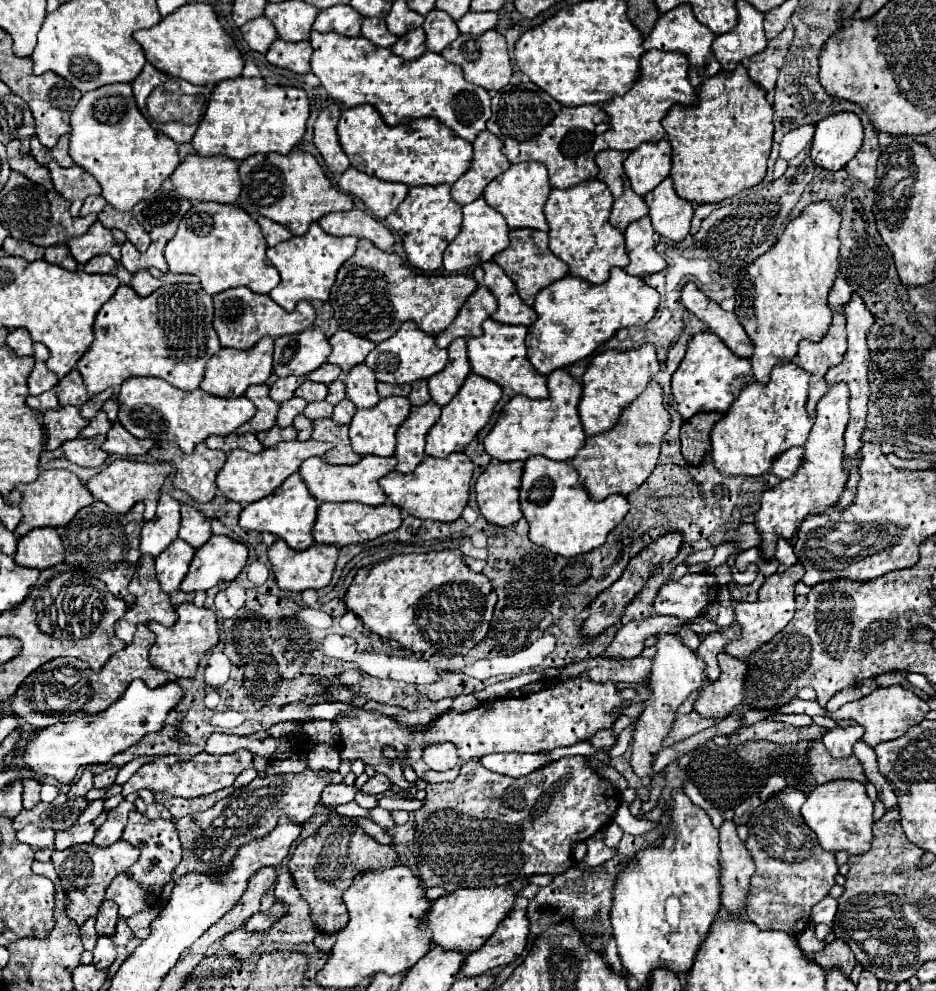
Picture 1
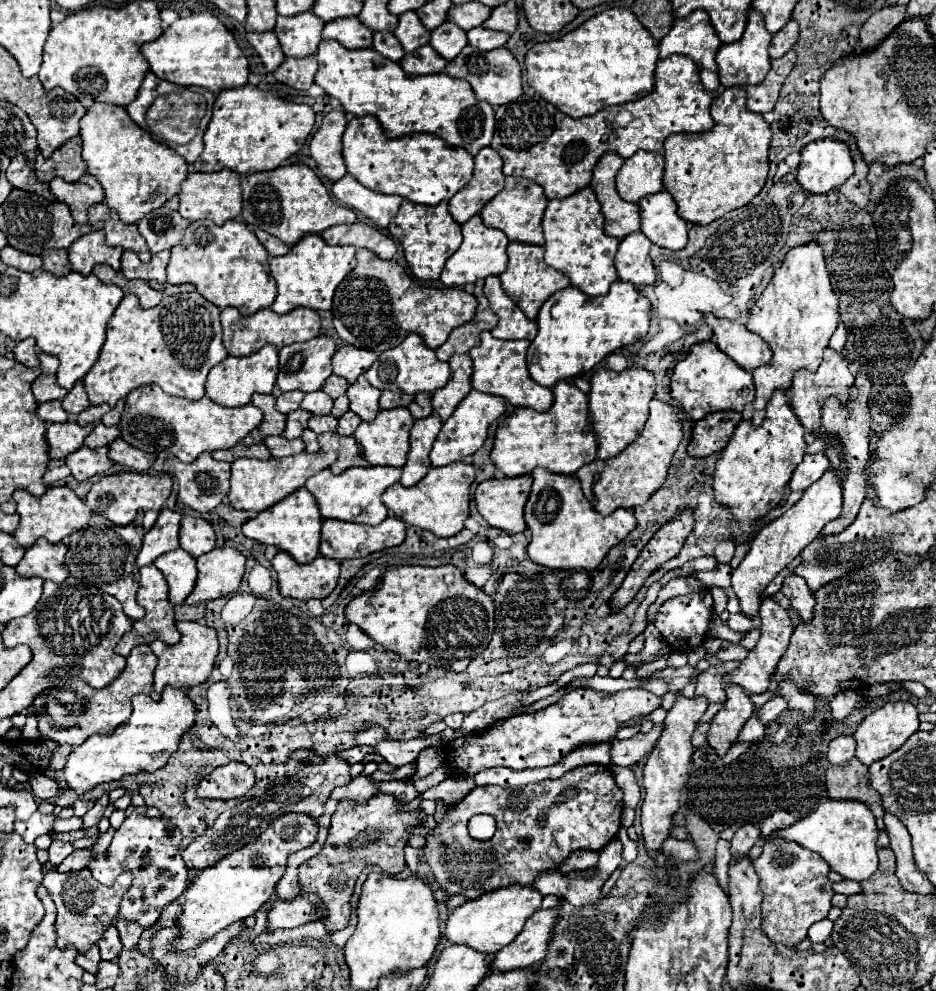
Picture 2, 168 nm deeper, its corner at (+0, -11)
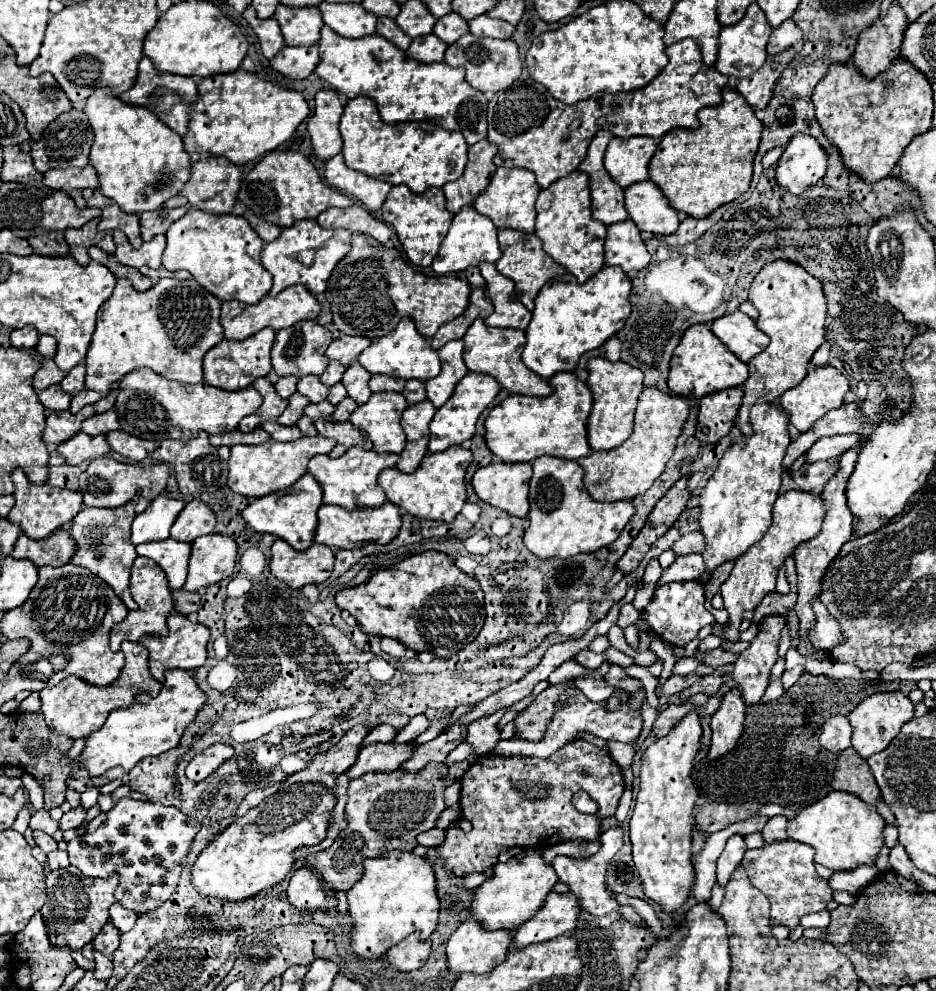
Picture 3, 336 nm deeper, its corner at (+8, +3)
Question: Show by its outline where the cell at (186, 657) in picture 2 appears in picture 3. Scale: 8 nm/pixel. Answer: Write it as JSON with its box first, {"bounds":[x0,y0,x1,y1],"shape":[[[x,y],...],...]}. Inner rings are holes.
{"bounds":[138,612,210,682],"shape":[[[172,612],[168,616],[168,636],[142,636],[138,642],[144,644],[150,652],[150,672],[158,682],[164,682],[164,672],[168,668],[196,670],[206,662],[206,644],[210,640],[210,628],[204,628],[200,622],[190,622],[188,616]]]}

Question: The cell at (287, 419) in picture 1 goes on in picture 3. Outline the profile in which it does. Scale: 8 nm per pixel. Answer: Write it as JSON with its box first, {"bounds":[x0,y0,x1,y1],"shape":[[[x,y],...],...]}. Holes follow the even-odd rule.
{"bounds":[278,392,310,426],"shape":[[[296,392],[292,398],[288,398],[286,412],[278,418],[278,422],[280,422],[280,424],[284,424],[284,426],[292,426],[292,424],[296,424],[296,420],[302,416],[302,412],[304,412],[306,404],[310,404],[310,400],[308,400],[306,396],[302,396],[302,394],[298,394],[298,392]]]}

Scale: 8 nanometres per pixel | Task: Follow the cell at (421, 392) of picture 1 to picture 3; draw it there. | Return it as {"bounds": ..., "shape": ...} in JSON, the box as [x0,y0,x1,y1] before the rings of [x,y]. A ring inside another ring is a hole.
{"bounds":[402,380,426,404],"shape":[[[406,380],[406,386],[402,390],[404,398],[408,400],[408,404],[416,404],[422,402],[426,398],[426,390],[424,390],[424,382],[420,380]]]}

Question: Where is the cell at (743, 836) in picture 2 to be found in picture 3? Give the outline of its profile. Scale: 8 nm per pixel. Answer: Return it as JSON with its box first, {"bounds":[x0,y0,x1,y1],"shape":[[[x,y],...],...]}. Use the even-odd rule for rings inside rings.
{"bounds":[718,834,746,886],"shape":[[[734,834],[728,838],[726,848],[722,852],[722,856],[718,858],[718,882],[722,886],[726,886],[726,882],[730,880],[730,874],[736,870],[736,866],[742,862],[742,856],[746,852],[746,844],[744,838],[740,834]]]}

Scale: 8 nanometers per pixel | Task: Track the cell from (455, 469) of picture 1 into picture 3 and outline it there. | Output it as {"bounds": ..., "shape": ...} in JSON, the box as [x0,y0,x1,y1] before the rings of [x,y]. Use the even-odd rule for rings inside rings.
{"bounds":[378,446,472,522],"shape":[[[450,446],[440,454],[426,454],[418,470],[412,474],[402,474],[396,468],[386,468],[378,476],[378,484],[382,486],[386,498],[392,504],[410,512],[412,516],[420,516],[424,520],[436,520],[436,522],[452,522],[466,502],[464,474],[470,462],[472,462],[470,450],[462,446]]]}

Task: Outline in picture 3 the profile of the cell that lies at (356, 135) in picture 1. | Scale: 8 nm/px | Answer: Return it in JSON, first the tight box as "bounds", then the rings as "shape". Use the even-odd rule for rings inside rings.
{"bounds":[340,96,468,194],"shape":[[[362,96],[344,106],[340,134],[344,142],[342,156],[348,168],[388,184],[406,184],[416,194],[460,178],[468,158],[468,144],[460,132],[448,132],[432,122],[386,124],[380,120],[374,100]]]}

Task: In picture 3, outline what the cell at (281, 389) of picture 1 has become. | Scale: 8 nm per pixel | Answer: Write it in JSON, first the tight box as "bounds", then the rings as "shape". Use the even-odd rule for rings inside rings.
{"bounds":[274,376,298,398],"shape":[[[296,376],[280,378],[280,380],[274,384],[276,394],[278,394],[280,398],[290,398],[290,396],[296,392],[296,382],[298,382],[298,378],[296,378]]]}

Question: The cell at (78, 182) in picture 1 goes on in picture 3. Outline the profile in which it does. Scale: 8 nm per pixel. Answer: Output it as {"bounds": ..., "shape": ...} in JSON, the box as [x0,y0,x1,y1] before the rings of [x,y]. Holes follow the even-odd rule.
{"bounds":[44,164,98,208],"shape":[[[88,164],[86,168],[66,168],[66,170],[48,170],[44,174],[44,184],[52,190],[64,190],[76,202],[78,208],[86,208],[82,198],[84,188],[98,188],[98,174]]]}

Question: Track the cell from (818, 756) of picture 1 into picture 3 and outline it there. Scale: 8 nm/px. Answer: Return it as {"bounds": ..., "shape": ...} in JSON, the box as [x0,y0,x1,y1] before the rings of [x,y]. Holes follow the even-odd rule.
{"bounds":[832,748,894,824],"shape":[[[846,748],[844,752],[838,754],[836,772],[834,772],[834,778],[832,778],[832,788],[856,794],[864,802],[876,806],[876,810],[880,812],[880,816],[888,824],[894,824],[894,816],[890,812],[890,808],[882,802],[880,790],[876,786],[876,780],[872,776],[866,760],[860,758],[854,752],[854,748]]]}

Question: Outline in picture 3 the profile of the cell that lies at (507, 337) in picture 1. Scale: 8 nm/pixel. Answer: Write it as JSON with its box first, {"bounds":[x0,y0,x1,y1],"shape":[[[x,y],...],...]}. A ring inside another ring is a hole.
{"bounds":[464,318,552,396],"shape":[[[476,318],[472,322],[472,326],[468,328],[468,332],[464,334],[464,362],[468,366],[468,370],[472,372],[482,372],[482,374],[490,374],[492,378],[496,378],[510,394],[524,394],[524,396],[548,396],[552,392],[550,384],[542,378],[536,376],[532,370],[528,370],[522,360],[520,354],[524,350],[526,344],[526,336],[522,330],[510,330],[510,328],[490,328],[484,324],[484,320]]]}

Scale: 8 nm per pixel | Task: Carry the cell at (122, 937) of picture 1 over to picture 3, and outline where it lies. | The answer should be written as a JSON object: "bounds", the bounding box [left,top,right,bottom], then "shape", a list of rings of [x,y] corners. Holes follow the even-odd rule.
{"bounds":[110,902,138,932],"shape":[[[114,902],[110,908],[110,922],[120,930],[120,932],[128,932],[134,924],[136,924],[138,914],[132,910],[126,910],[122,904]]]}

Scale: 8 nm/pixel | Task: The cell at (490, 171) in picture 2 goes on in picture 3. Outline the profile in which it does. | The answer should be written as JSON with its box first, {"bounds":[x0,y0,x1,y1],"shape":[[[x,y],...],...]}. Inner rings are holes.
{"bounds":[442,140,498,214],"shape":[[[480,140],[474,146],[468,148],[468,164],[464,174],[442,186],[446,196],[446,208],[448,212],[456,214],[462,206],[472,204],[474,198],[488,186],[496,166],[492,162],[498,148],[490,144],[488,140]]]}

